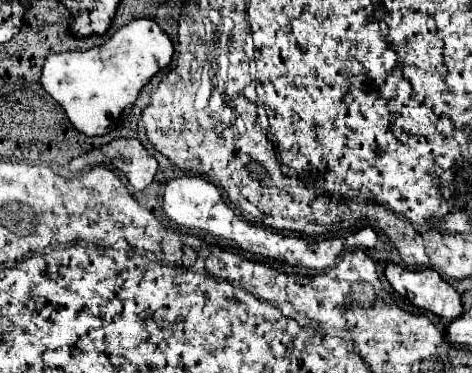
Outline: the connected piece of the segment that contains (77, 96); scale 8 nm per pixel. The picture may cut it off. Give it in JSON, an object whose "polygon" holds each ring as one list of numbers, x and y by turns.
{"polygon":[[134,19,128,25,120,27,104,45,88,49,88,51,68,51,68,53,58,53,50,55,44,63,40,85,46,89,46,93,60,103,60,107,66,111,70,123,74,129,80,133,94,137,94,135,104,135,108,127,124,113,130,111,134,105,140,89,164,67,168,67,172,59,174,47,170,37,152,21,152,19]]}

